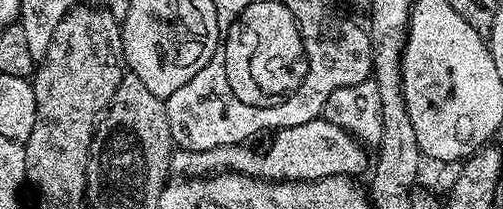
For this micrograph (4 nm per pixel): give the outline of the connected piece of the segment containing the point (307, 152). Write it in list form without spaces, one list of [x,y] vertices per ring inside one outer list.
[[[320,115],[313,117],[308,123],[277,130],[271,137],[274,138],[267,143],[266,149],[259,153],[253,153],[249,149],[251,146],[246,143],[225,145],[199,153],[178,151],[170,159],[170,167],[175,174],[185,175],[187,178],[229,171],[264,181],[319,181],[325,177],[354,179],[359,176],[357,173],[366,173],[372,165],[371,158],[366,158],[367,150],[363,142],[348,131],[336,127],[336,123],[328,123]]]

